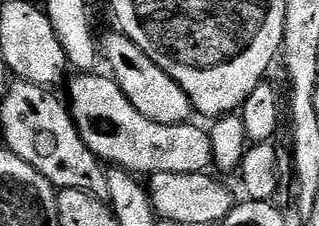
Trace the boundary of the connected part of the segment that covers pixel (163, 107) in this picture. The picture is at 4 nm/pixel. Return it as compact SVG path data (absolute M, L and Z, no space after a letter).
M114 32L103 38L103 58L109 61L112 77L119 84L119 88L125 93L125 98L147 116L155 124L179 124L180 122L188 123L189 114L194 113L193 105L189 102L187 92L145 55L126 34Z

